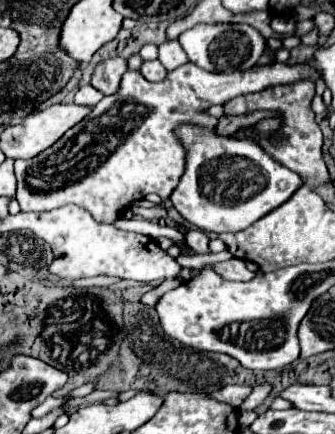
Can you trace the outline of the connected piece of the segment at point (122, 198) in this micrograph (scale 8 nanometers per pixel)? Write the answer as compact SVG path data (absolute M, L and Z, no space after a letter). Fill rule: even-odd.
M188 62L168 72L160 84L146 82L140 72L128 70L122 76L118 94L104 96L98 106L54 142L54 146L46 148L36 158L16 160L16 200L24 212L76 204L86 208L98 222L112 224L122 210L150 192L158 194L162 200L170 198L186 164L186 150L176 136L178 126L194 124L214 128L214 118L208 116L210 106L226 104L236 96L302 78L316 82L316 68L276 62L272 66L252 66L250 70L214 74Z

